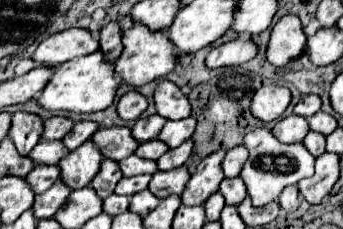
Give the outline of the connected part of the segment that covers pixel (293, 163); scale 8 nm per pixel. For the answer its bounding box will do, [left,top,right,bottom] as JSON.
[240,128,314,208]

